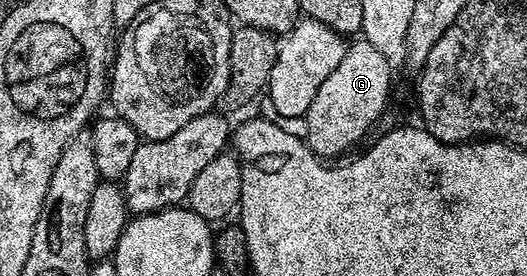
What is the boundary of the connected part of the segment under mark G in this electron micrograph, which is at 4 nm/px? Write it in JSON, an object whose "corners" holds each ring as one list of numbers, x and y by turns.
{"corners":[[358,37,347,46,340,65,328,73,304,116,304,138,315,155,330,161,333,155,342,155,349,147,363,142,370,126,381,118,391,98,390,71,392,64,368,40]]}

